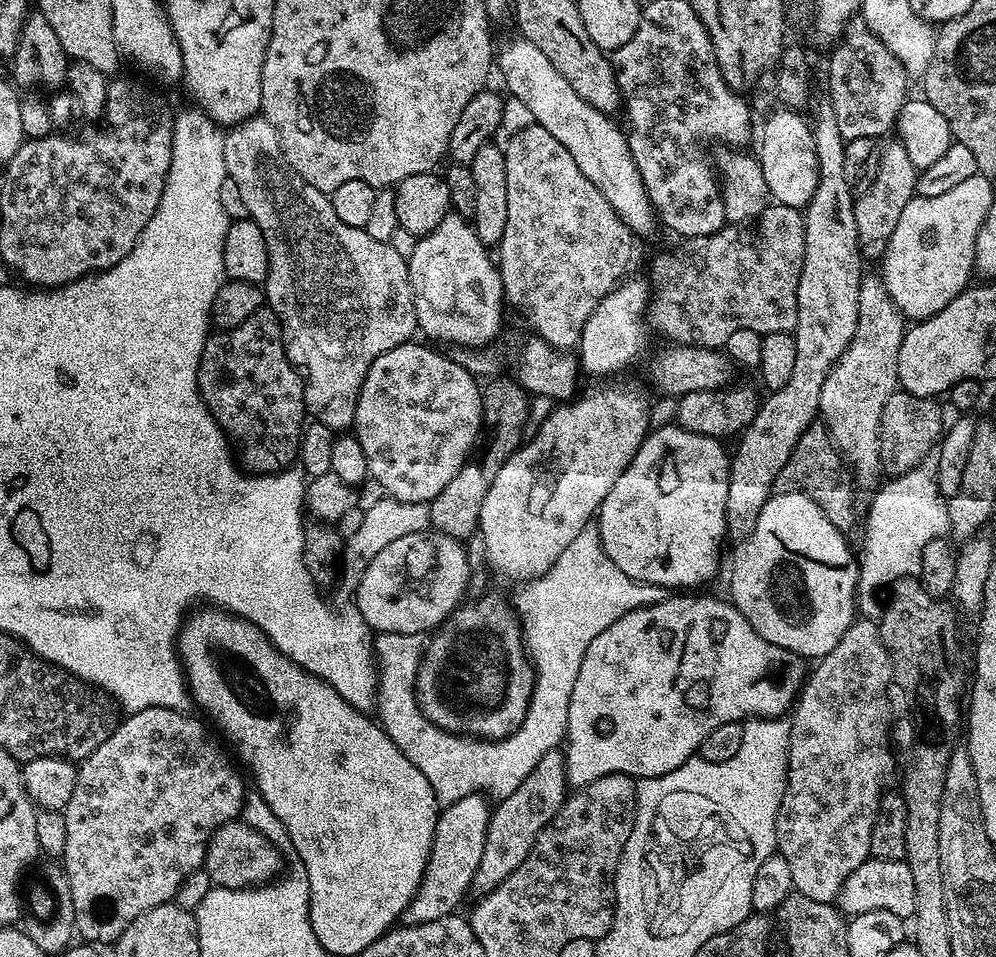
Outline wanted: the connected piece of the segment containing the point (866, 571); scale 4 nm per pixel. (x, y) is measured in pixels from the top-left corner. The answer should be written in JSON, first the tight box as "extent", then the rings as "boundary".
{"extent":[858,447,952,621],"boundary":[[[939,447],[929,450],[926,458],[906,474],[893,476],[875,489],[876,497],[864,526],[864,541],[858,544],[858,612],[863,619],[879,621],[884,614],[882,597],[897,580],[915,577],[920,571],[920,555],[929,542],[947,537],[952,523],[948,500],[938,486]]]}

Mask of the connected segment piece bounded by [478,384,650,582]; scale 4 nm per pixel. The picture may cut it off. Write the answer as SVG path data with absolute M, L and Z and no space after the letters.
M604 384L601 388L590 389L584 397L582 396L567 402L557 403L553 407L556 409L541 422L540 433L532 441L529 439L527 442L521 443L519 450L504 463L502 470L498 470L498 474L486 494L486 502L482 502L482 514L480 515L478 531L486 540L487 567L489 569L493 568L498 575L505 576L508 580L520 580L516 582L535 580L536 577L546 574L546 570L550 570L550 566L554 566L554 562L558 562L562 550L566 550L566 546L570 546L570 542L574 542L574 538L578 538L578 534L582 534L582 530L593 523L594 517L600 511L601 502L606 498L606 494L610 494L610 486L614 486L614 482L618 482L618 478L622 478L626 466L630 466L634 454L638 454L645 436L650 431L648 423L650 400L647 400L638 389L631 388L628 384Z

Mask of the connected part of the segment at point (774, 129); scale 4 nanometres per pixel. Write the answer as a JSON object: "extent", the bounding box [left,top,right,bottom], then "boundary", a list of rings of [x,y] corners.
{"extent":[758,110,818,209],"boundary":[[[779,110],[764,124],[764,133],[760,136],[758,159],[762,166],[762,175],[766,177],[768,195],[775,203],[805,209],[814,198],[818,186],[818,158],[814,150],[812,125],[804,120],[799,111]]]}

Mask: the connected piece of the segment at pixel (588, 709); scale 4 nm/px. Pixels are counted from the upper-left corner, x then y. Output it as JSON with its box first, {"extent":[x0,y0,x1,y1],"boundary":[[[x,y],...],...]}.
{"extent":[563,594,806,789],"boundary":[[[672,594],[667,600],[657,604],[630,610],[630,614],[622,614],[622,618],[614,622],[614,626],[606,626],[606,630],[602,630],[602,634],[598,634],[598,638],[590,642],[586,658],[582,658],[582,666],[578,670],[578,679],[574,682],[574,691],[570,693],[568,731],[566,747],[563,749],[569,789],[584,788],[606,774],[626,774],[640,780],[670,774],[670,770],[678,770],[678,766],[699,753],[706,734],[710,734],[710,730],[715,730],[717,726],[726,722],[743,722],[749,718],[780,718],[795,705],[806,681],[805,657],[795,656],[784,648],[774,646],[774,642],[766,642],[766,638],[756,633],[754,626],[750,626],[750,622],[746,622],[744,615],[727,599],[696,595],[700,594]]]}

